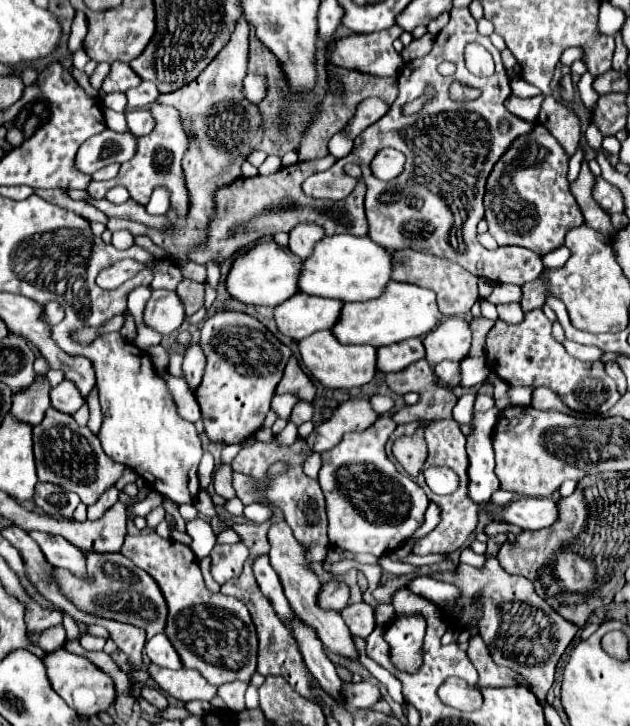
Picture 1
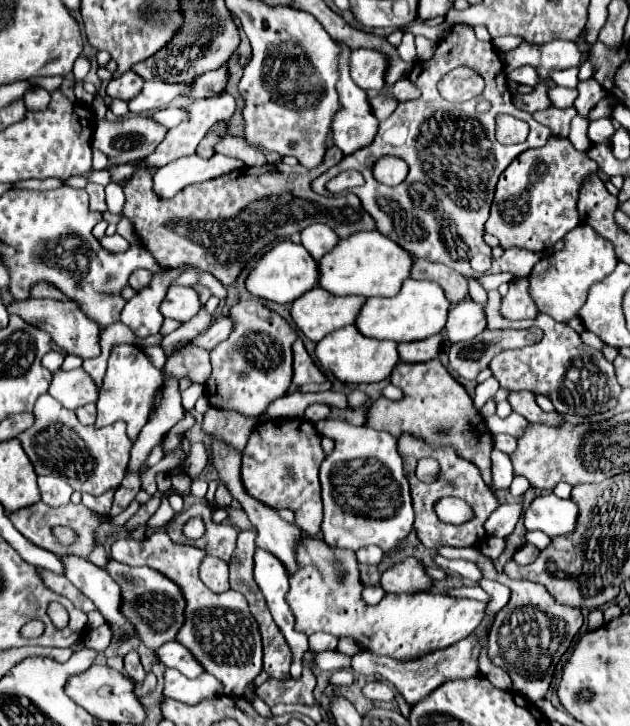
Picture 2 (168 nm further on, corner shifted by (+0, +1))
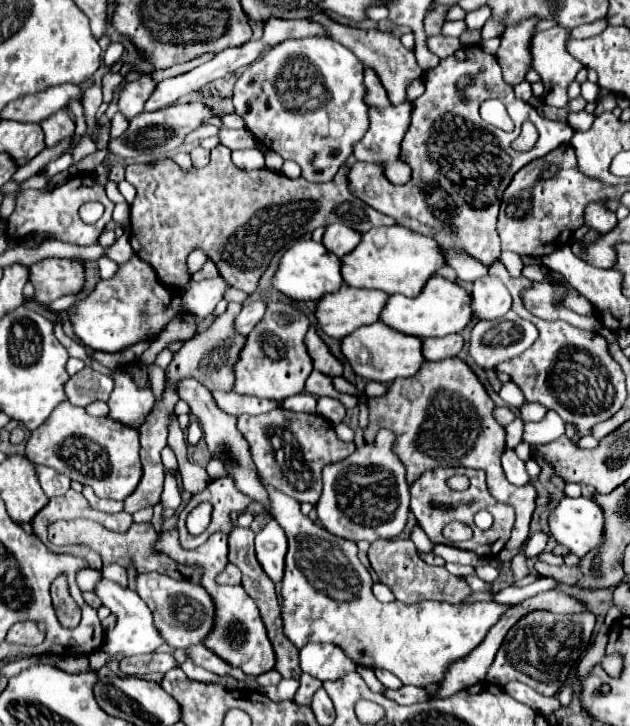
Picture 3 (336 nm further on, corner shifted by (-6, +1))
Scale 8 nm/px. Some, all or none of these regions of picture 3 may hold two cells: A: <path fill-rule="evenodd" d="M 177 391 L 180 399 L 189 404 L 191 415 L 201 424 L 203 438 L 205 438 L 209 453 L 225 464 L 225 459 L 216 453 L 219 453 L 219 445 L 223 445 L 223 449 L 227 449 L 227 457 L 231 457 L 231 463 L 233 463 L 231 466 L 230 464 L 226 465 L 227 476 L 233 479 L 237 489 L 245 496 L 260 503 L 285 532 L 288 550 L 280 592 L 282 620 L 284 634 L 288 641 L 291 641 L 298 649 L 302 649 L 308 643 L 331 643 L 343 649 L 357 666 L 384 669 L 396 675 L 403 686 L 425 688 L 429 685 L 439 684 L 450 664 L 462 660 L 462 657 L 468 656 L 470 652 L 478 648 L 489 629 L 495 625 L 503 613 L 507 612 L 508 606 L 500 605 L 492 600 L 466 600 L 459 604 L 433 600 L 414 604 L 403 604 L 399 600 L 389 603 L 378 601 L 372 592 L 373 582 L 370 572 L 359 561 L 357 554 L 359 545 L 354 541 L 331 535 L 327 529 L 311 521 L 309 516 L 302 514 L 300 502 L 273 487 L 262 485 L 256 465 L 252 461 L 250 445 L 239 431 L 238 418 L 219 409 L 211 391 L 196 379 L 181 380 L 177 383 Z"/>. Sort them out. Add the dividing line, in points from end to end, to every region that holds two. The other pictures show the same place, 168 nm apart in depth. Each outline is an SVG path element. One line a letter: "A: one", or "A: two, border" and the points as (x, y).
A: two, border (266, 486), (265, 490), (271, 507), (270, 514)

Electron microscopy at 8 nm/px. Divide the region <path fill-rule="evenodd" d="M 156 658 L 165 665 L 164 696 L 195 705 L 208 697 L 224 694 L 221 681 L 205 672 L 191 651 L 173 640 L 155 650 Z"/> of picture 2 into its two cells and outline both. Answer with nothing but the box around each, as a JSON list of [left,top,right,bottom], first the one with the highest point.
[[155,640,205,679],[164,668,224,705]]

